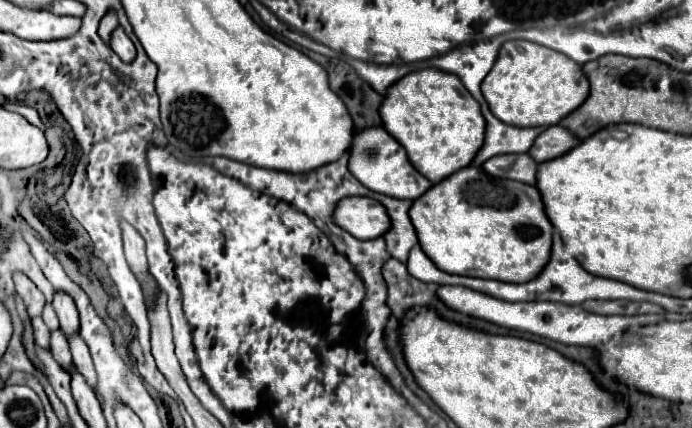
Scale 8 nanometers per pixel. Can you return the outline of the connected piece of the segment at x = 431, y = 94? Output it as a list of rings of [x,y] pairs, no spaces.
[[[433,67],[413,71],[395,81],[379,105],[379,115],[383,127],[407,149],[413,167],[433,183],[467,167],[485,137],[485,119],[479,103],[463,87],[459,77]]]

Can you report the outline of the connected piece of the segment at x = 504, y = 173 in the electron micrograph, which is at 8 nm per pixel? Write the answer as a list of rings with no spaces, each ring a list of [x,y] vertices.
[[[527,153],[491,157],[489,161],[483,163],[483,171],[493,177],[513,179],[529,185],[535,185],[535,167],[537,163]]]

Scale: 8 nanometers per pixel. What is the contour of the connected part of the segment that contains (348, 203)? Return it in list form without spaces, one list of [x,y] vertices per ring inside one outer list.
[[[343,197],[333,211],[333,221],[357,239],[375,239],[389,229],[385,207],[369,197]]]

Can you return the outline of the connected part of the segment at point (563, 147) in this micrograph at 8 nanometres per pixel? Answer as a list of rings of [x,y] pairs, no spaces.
[[[553,125],[553,127],[547,127],[537,137],[537,141],[533,141],[533,149],[529,149],[529,155],[537,163],[543,163],[543,161],[549,161],[549,159],[563,155],[573,145],[577,145],[577,139],[569,131],[561,129],[559,125]]]

